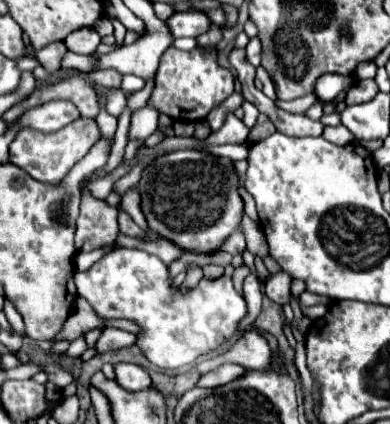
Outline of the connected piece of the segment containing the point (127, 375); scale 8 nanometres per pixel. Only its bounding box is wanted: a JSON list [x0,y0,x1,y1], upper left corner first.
[114,362,152,392]

